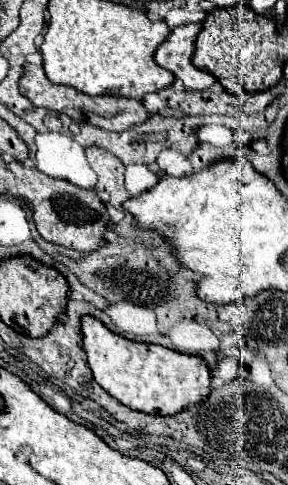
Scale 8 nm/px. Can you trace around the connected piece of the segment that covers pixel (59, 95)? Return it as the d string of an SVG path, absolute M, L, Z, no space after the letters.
M27 64L25 74L19 82L19 88L21 88L21 94L27 96L35 106L55 110L59 114L67 114L77 122L87 120L87 124L99 126L99 128L109 130L109 132L123 132L123 130L127 130L135 124L141 124L143 120L149 118L149 112L145 110L141 100L127 100L123 96L107 96L107 94L87 96L83 92L75 92L75 88L63 88L63 84L51 84L51 80L47 80L43 68L33 66L33 64Z

